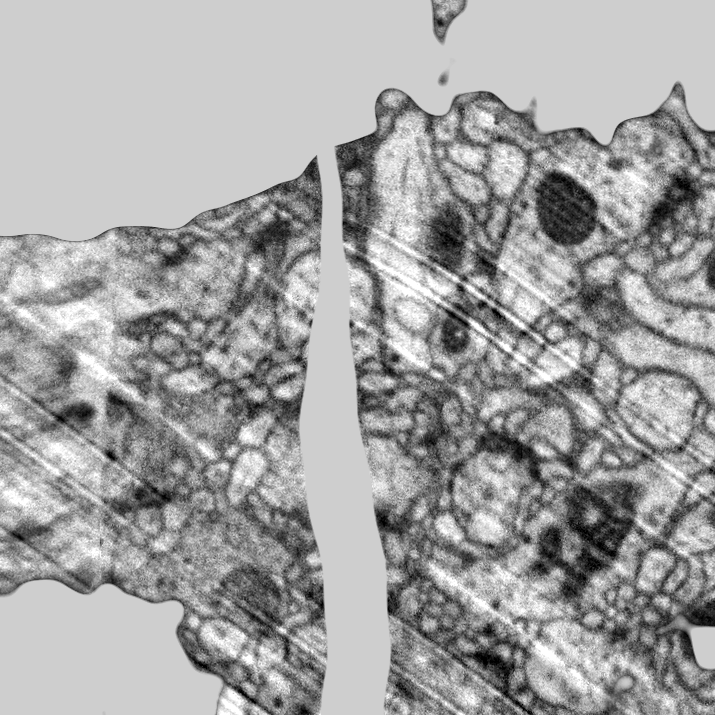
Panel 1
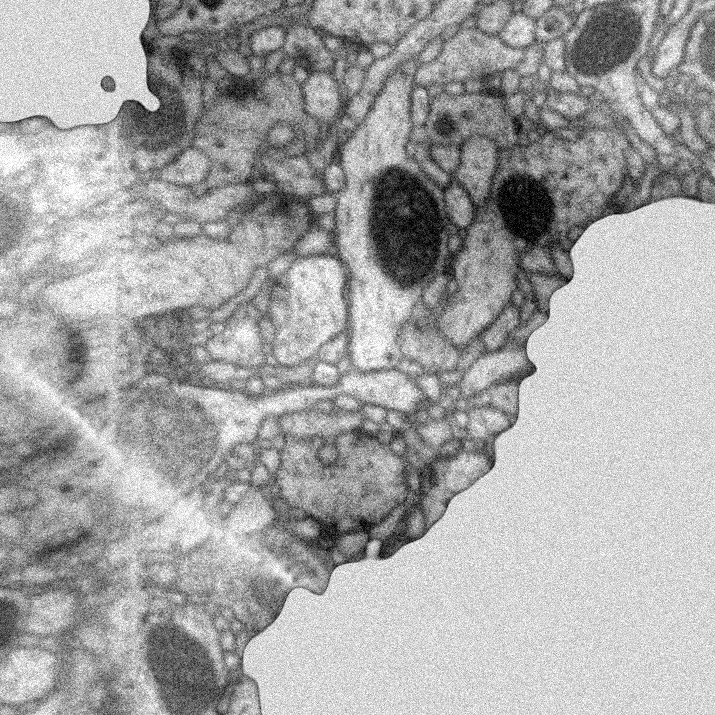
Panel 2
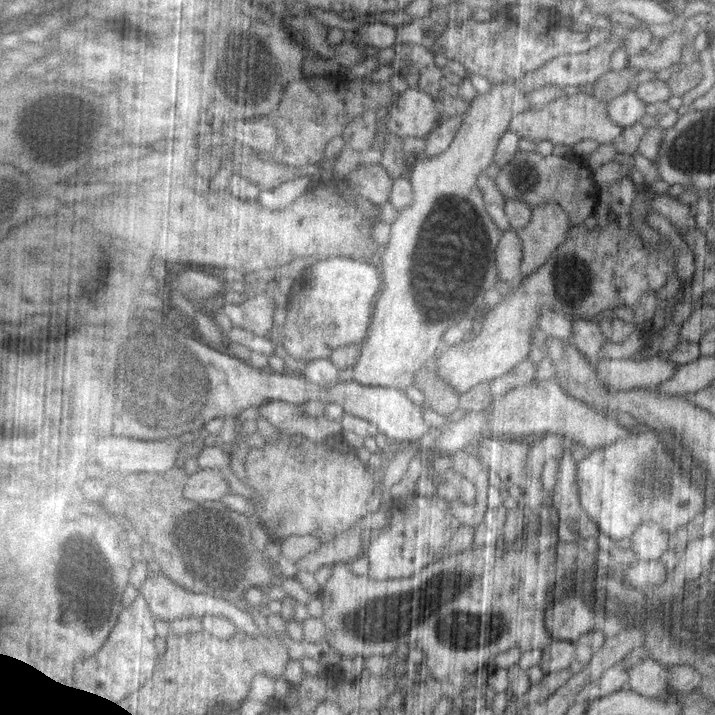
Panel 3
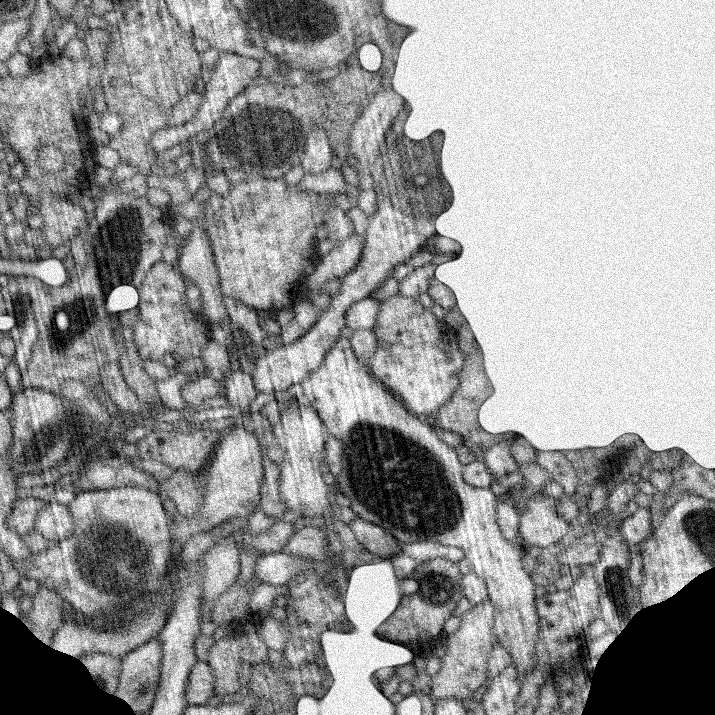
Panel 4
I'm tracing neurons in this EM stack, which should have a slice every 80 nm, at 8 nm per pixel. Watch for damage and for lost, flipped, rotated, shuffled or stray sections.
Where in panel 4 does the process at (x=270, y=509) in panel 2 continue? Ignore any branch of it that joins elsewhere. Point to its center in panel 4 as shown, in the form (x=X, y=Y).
(x=316, y=149)

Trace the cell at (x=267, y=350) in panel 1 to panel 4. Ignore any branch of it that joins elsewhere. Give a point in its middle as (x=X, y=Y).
(x=441, y=290)

